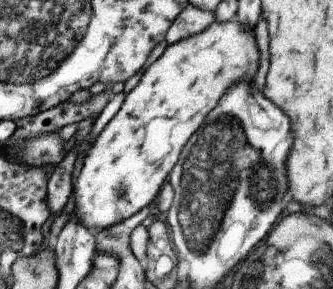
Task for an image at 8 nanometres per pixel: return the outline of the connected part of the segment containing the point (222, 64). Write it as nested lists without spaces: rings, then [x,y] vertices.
[[[238,18],[224,22],[216,19],[206,30],[167,45],[161,56],[145,70],[138,84],[127,94],[120,112],[106,125],[83,160],[74,186],[74,212],[89,229],[97,232],[114,226],[143,208],[155,205],[186,144],[200,130],[210,112],[234,85],[256,76],[260,68],[260,48],[253,30],[238,22]]]

